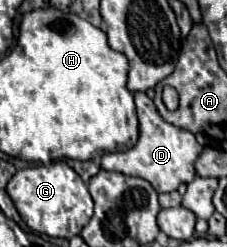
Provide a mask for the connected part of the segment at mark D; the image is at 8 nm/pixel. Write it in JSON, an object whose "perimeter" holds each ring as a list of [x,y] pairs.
{"perimeter":[[[145,93],[135,95],[135,107],[137,107],[137,119],[139,119],[139,139],[137,139],[137,143],[127,151],[117,151],[117,153],[103,155],[101,157],[101,169],[145,179],[153,185],[153,189],[157,193],[175,191],[181,183],[193,181],[193,177],[195,177],[193,163],[203,149],[197,143],[195,135],[187,129],[175,127],[175,125],[167,123],[165,119],[161,119],[153,101]]]}

